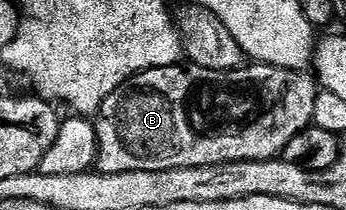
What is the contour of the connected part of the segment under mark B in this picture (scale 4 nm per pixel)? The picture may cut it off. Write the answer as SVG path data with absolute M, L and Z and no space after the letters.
M182 62L163 68L149 68L147 72L137 72L132 79L125 80L115 92L108 94L108 98L98 108L94 125L98 135L97 171L104 174L124 174L128 170L176 170L188 166L239 164L245 160L272 160L281 157L284 146L288 146L288 142L292 142L292 138L296 138L296 134L300 134L300 130L313 125L313 111L319 91L320 85L309 71L297 72L257 62L227 72L224 70L204 70L195 64Z

